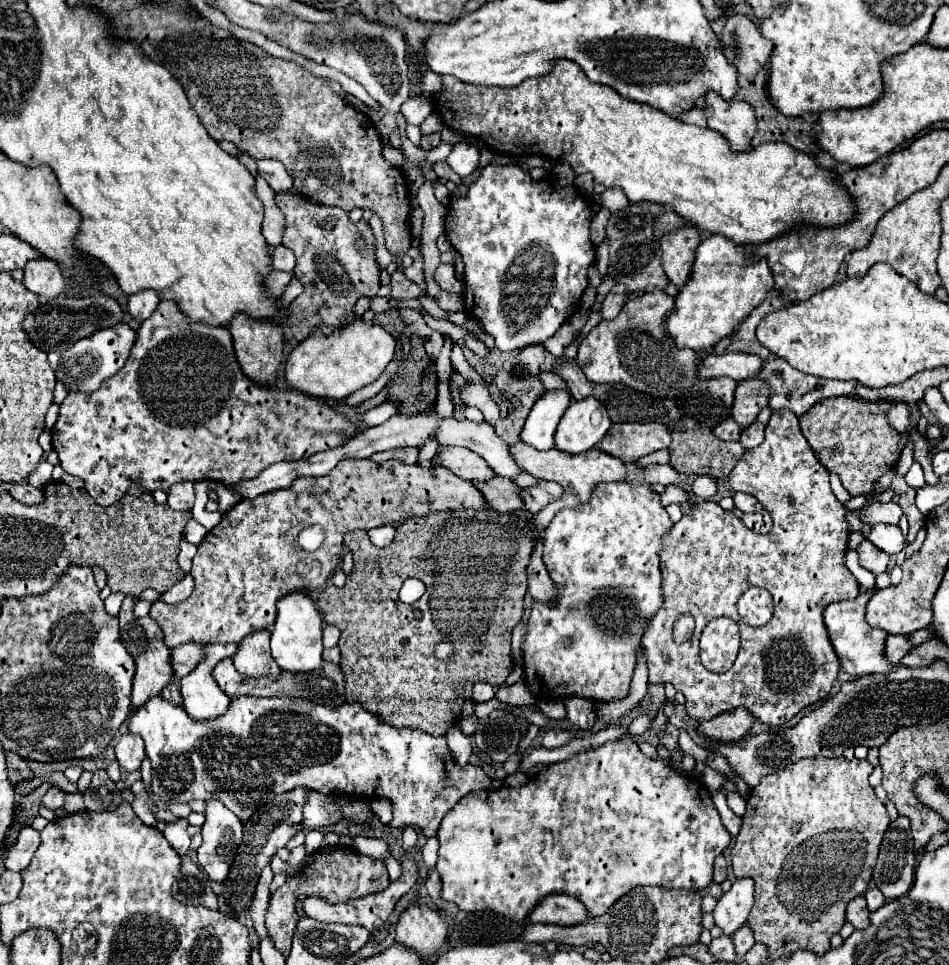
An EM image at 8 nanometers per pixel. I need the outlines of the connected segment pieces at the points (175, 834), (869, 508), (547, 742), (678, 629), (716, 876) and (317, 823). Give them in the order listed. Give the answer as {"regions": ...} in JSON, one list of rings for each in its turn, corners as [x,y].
{"regions":[[[[177,819],[177,821],[169,821],[167,827],[163,829],[165,839],[175,847],[175,851],[179,855],[185,855],[189,851],[189,835],[187,835],[187,821],[185,819]]],[[[873,501],[869,505],[863,505],[861,509],[855,509],[855,513],[863,523],[867,523],[869,527],[875,527],[878,523],[898,525],[903,509],[893,501],[889,503]]],[[[549,729],[549,731],[545,733],[545,737],[543,737],[543,747],[545,747],[545,749],[555,749],[555,747],[565,745],[569,739],[571,739],[569,733],[559,731],[559,729]]],[[[683,615],[683,619],[675,623],[675,641],[683,643],[689,635],[693,635],[693,619],[691,615]]],[[[719,855],[714,861],[713,881],[723,883],[727,877],[727,863],[723,855]]],[[[311,795],[309,801],[305,803],[303,809],[303,821],[311,823],[307,829],[317,829],[317,827],[327,827],[337,821],[341,821],[341,813],[337,811],[335,803],[327,795]]]]}

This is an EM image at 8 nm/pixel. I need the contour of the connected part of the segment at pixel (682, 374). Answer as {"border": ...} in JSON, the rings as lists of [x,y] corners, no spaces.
{"border":[[[647,289],[647,293],[635,301],[627,301],[621,313],[613,321],[601,321],[579,345],[577,363],[583,369],[585,377],[593,383],[623,383],[631,389],[649,393],[653,397],[679,397],[685,389],[695,383],[695,371],[699,363],[699,355],[695,351],[681,351],[673,347],[673,339],[669,339],[665,331],[665,319],[673,309],[673,299],[665,295],[661,289]]]}

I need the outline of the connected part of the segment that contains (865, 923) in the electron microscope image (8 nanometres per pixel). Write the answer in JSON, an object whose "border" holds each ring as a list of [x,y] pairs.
{"border":[[[855,897],[849,907],[847,907],[847,921],[855,927],[855,929],[867,929],[869,927],[869,915],[871,911],[867,909],[865,897]]]}

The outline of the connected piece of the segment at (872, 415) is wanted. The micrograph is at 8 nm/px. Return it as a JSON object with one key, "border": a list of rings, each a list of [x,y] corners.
{"border":[[[831,397],[831,399],[823,399],[817,405],[813,405],[805,415],[799,417],[801,423],[801,431],[805,435],[805,439],[809,441],[811,449],[817,453],[817,459],[821,461],[821,465],[825,469],[829,469],[829,473],[839,475],[843,487],[853,495],[863,495],[869,493],[873,483],[887,473],[899,459],[899,433],[889,425],[885,411],[889,409],[889,401],[865,401],[859,397]]]}

